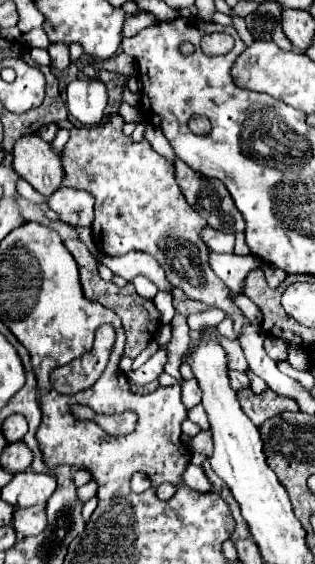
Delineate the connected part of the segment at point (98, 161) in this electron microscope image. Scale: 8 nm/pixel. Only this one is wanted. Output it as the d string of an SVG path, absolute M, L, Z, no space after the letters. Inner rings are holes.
M112 114L106 122L96 124L96 126L72 128L70 140L64 146L62 158L64 158L64 172L66 172L64 186L86 190L96 198L96 206L94 206L96 216L94 216L90 230L92 230L94 244L98 246L98 250L104 256L116 258L116 256L124 256L132 250L146 252L146 254L154 256L156 262L168 272L168 280L176 288L186 290L190 296L194 296L196 300L200 300L208 306L222 308L228 314L228 318L234 320L236 334L238 334L238 324L248 324L244 314L232 302L230 294L226 294L226 286L222 284L222 280L218 280L218 276L210 268L210 262L208 262L210 250L200 236L202 230L206 228L206 220L202 220L202 216L198 216L190 208L190 204L184 200L180 188L174 182L174 166L164 156L160 156L150 146L148 140L134 142L130 136L124 136L120 114Z

